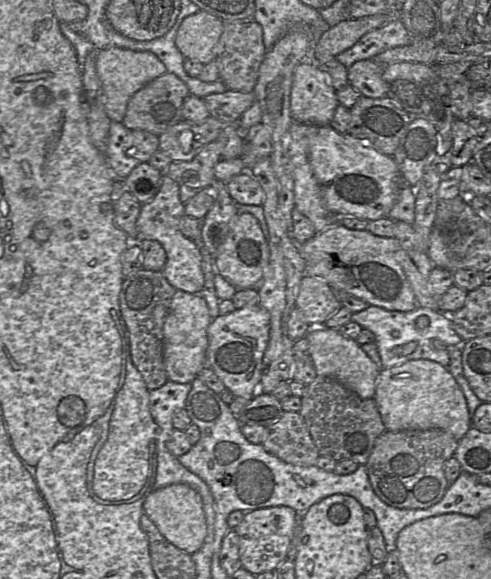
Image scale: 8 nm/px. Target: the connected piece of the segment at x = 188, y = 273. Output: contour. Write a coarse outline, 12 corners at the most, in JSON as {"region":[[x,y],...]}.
{"region":[[163,174],[141,206],[135,241],[166,253],[170,285],[200,294],[202,256],[180,230],[179,185]]}

